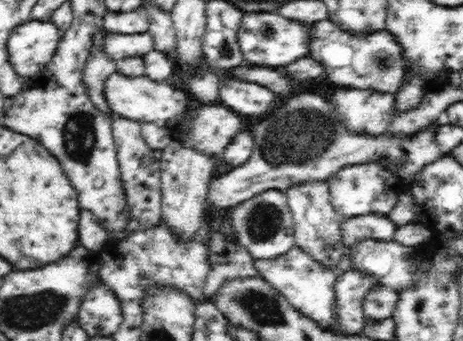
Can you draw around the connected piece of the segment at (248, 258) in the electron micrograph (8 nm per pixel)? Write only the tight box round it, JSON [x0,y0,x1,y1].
[203,227,260,298]

